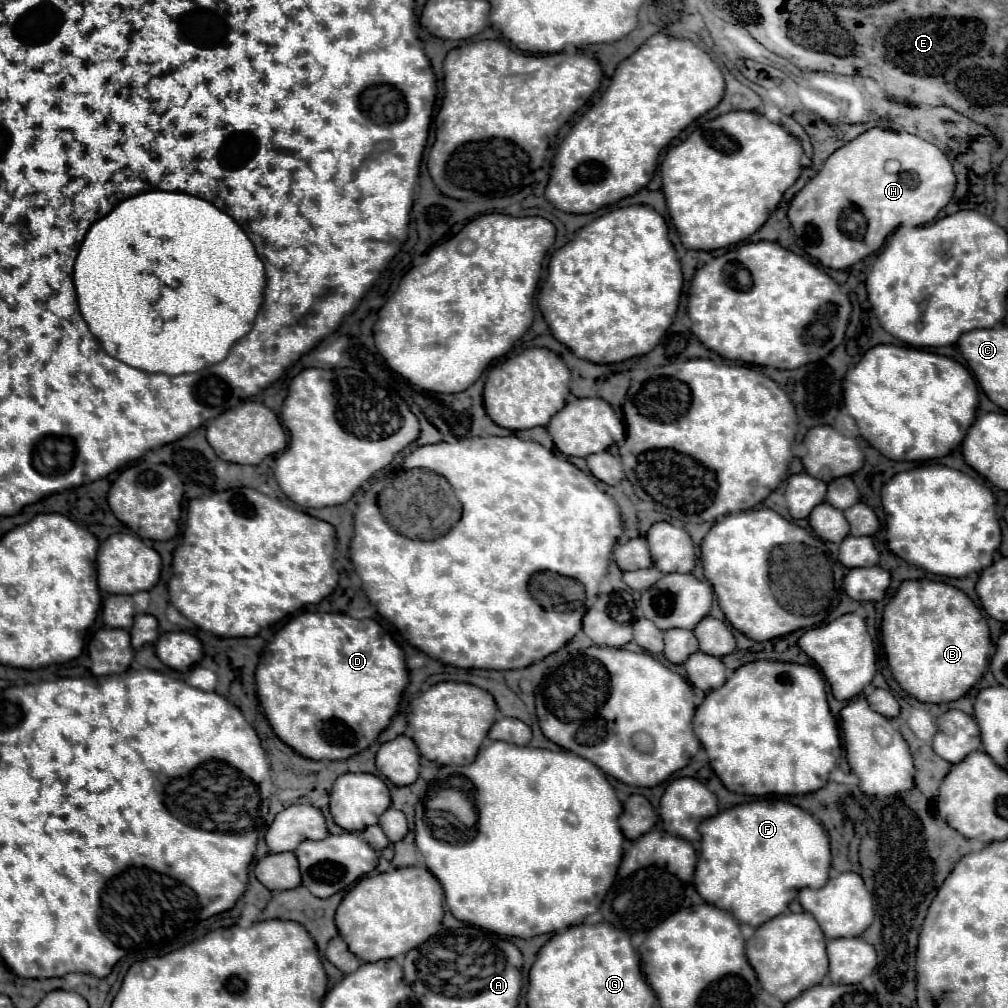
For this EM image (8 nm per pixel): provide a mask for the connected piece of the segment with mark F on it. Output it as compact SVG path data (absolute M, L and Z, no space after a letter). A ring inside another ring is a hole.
M776 798L744 802L705 819L698 830L702 834L702 848L694 872L694 886L708 904L730 912L740 924L760 926L766 920L786 912L796 890L822 888L822 884L828 880L832 860L828 836L810 812L794 804Z

